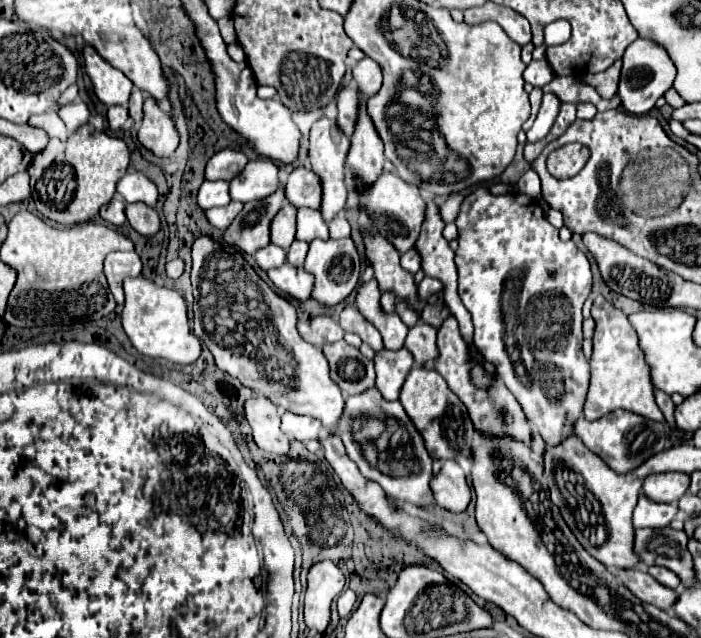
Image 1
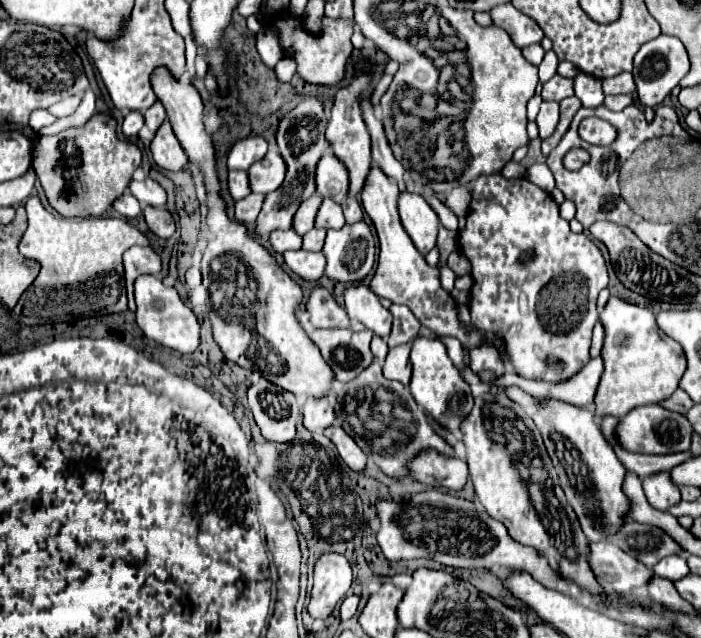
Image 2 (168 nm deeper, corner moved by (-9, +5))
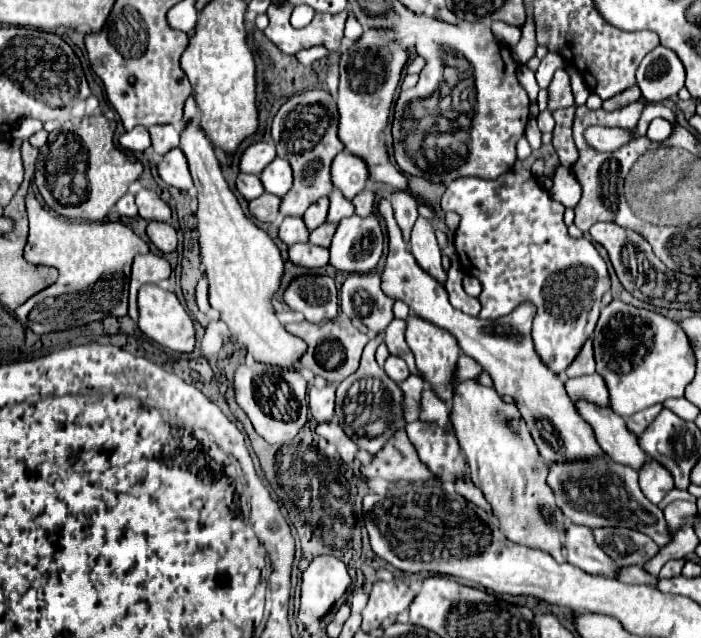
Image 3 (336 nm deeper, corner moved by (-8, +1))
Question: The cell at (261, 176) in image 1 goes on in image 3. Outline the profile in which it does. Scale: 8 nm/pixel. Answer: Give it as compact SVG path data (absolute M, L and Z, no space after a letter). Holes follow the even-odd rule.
M275 158L259 176L263 182L265 192L275 194L275 196L283 196L291 184L293 184L293 174L291 174L291 166L287 160L283 158Z

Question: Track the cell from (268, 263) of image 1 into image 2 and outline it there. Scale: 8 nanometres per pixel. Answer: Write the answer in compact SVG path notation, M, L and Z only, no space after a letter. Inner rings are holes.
M290 228L290 230L274 230L270 234L270 242L272 242L272 248L276 252L300 250L302 248L302 236L298 236L294 228Z

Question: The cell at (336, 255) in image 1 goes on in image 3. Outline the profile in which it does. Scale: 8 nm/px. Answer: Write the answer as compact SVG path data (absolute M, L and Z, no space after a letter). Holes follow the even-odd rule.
M353 214L349 218L343 218L337 224L329 252L331 252L329 264L339 272L349 272L349 274L371 272L383 254L383 232L381 232L381 224L379 224L379 216L371 214L367 218L359 218L357 214Z

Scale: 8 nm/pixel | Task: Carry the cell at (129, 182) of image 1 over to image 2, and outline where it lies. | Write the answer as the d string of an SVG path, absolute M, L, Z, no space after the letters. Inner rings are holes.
M152 178L132 180L130 182L130 192L138 198L138 202L142 206L156 206L156 208L164 208L166 206L164 188L158 182L154 182Z

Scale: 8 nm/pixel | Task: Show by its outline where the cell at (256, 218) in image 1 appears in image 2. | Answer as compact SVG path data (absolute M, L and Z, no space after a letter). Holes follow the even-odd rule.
M316 96L302 100L296 108L292 108L288 114L282 116L276 132L276 142L288 166L288 172L286 172L284 184L278 190L266 194L264 208L256 220L256 236L268 236L276 228L290 228L300 202L308 200L308 196L316 192L316 164L320 156L330 148L330 142L324 136L326 124L328 124L328 118L324 112L324 102L322 98L316 98Z

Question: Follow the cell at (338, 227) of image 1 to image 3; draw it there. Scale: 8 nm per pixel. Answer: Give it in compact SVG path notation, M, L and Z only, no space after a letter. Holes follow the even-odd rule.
M371 190L359 192L351 202L355 204L355 214L357 216L369 216L369 214L375 212L375 194Z

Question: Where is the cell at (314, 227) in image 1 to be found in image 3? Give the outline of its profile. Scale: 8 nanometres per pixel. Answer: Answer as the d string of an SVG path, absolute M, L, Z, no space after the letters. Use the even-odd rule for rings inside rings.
M333 190L329 194L329 214L327 214L327 222L333 222L337 224L341 218L347 218L347 216L353 216L353 204L349 200L345 200L341 196L339 190Z

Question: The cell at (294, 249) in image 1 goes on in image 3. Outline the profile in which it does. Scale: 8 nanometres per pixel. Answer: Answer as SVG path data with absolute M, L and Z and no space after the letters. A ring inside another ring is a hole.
M325 222L309 234L309 242L315 244L315 246L321 246L321 248L329 248L329 242L331 242L333 234L335 234L335 224Z

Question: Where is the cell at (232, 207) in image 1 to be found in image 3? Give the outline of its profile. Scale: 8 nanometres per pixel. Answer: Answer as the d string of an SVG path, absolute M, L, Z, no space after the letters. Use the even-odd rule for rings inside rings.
M261 194L249 202L249 214L259 222L273 222L279 212L279 198L273 194Z

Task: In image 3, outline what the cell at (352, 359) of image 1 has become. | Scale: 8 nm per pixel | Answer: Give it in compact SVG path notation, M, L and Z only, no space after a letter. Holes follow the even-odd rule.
M337 318L337 320L325 320L319 324L303 322L303 324L287 324L287 332L303 338L307 342L307 354L301 358L301 366L311 370L313 374L325 378L327 382L343 382L347 376L351 376L359 368L359 358L369 342L369 336L359 332L349 320Z

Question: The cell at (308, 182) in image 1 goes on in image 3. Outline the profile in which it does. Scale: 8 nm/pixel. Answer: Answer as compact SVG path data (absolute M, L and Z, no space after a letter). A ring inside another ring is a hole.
M339 152L331 164L331 182L333 188L339 188L347 200L353 200L367 184L369 172L367 166L361 158L349 154L349 152Z

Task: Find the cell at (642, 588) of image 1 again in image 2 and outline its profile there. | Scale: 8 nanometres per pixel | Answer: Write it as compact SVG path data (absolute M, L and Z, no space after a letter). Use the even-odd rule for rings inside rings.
M606 540L590 542L588 564L598 584L608 592L634 592L648 586L652 578L652 570Z

